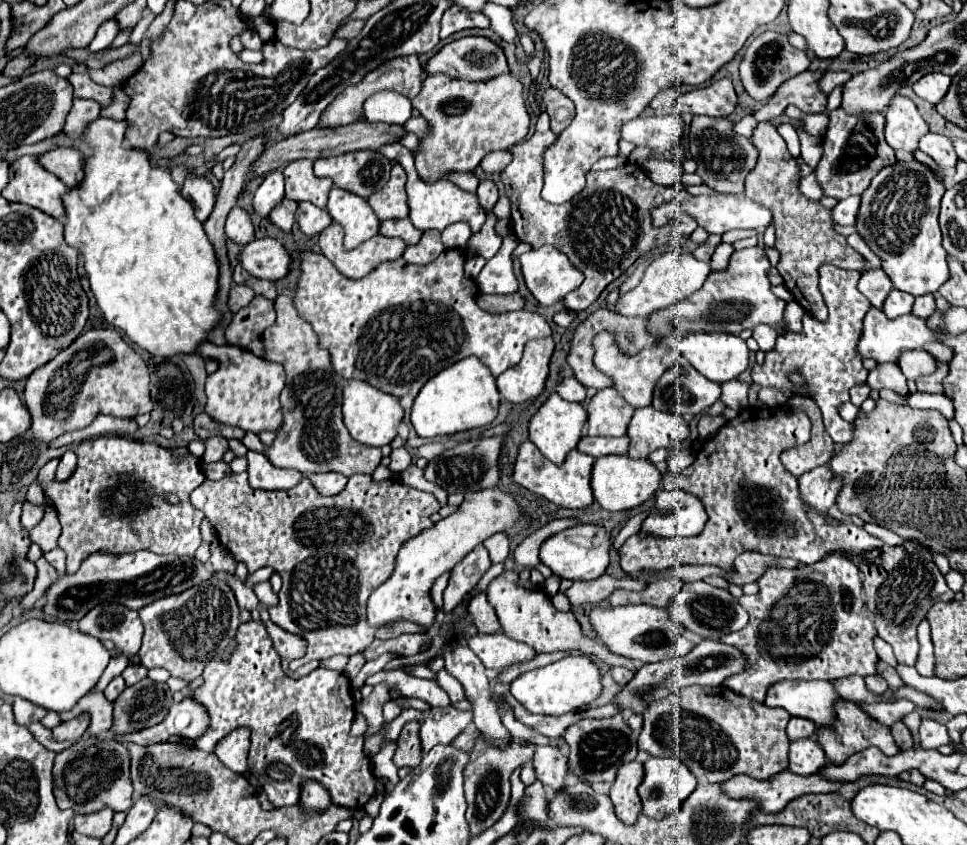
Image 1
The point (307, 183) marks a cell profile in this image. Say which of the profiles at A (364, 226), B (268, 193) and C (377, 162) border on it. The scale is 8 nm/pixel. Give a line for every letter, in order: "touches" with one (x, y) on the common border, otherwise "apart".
A: touches (328, 196)
B: touches (284, 182)
C: touches (320, 176)

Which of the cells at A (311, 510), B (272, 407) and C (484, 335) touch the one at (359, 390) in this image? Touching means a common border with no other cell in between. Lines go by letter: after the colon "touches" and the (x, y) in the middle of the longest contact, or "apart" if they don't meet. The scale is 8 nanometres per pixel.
A: apart
B: apart
C: touches (374, 387)

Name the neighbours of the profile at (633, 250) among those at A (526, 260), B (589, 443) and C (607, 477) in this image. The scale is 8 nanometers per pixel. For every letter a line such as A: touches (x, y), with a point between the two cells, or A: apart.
A: touches (569, 262)
B: apart
C: apart

